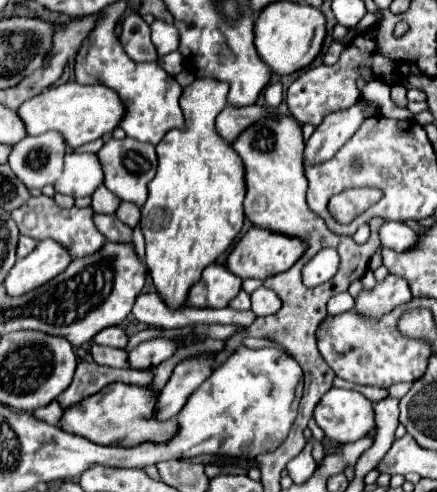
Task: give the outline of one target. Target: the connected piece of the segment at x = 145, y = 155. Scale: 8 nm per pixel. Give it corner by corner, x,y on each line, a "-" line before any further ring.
111,138
99,152
99,162
103,166
105,172
105,186
123,202
131,202
131,204
139,204
139,208
145,204
147,200
147,184
153,180
155,170
157,170
157,154
155,154
155,146
153,144
145,144
145,142
137,142
133,138
123,138
123,140
115,140

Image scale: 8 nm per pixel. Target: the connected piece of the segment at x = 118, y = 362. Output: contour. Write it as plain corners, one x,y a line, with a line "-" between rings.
91,344
91,356
97,364
103,366
113,366
113,368
129,368
127,362
127,352
125,350
117,350
117,348
109,348
109,346
99,346
99,344

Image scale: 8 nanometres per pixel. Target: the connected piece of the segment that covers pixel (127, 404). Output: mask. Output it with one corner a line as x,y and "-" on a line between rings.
109,384
103,390
99,390
93,396
83,398
79,404
69,406
61,416
61,428
65,432
73,432
79,436
89,438
95,444
105,446
137,446
147,440
165,440
175,430
177,424
173,420
169,422
157,422
153,420
153,404
155,398
149,392
149,388
129,386
129,384

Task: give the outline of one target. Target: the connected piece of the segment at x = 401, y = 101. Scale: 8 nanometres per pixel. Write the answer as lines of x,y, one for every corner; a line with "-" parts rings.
395,84
391,87
391,98
394,103
405,108
408,104
407,89
402,84

